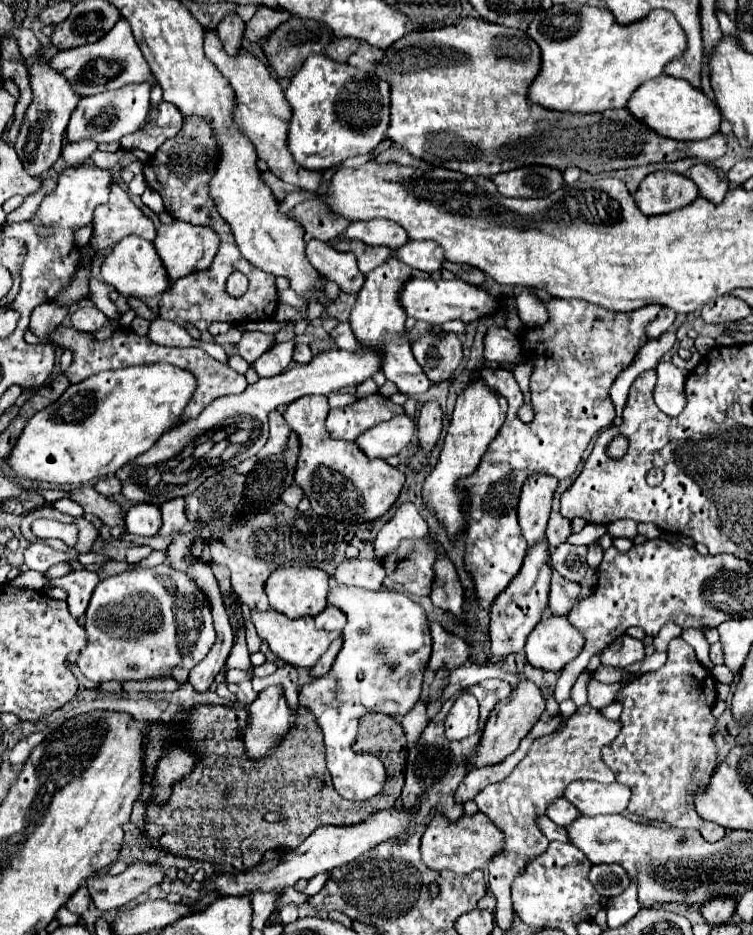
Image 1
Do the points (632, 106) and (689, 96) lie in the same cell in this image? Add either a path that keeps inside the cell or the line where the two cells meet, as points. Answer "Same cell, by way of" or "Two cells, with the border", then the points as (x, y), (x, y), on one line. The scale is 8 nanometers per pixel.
Same cell, by way of (664, 111)

